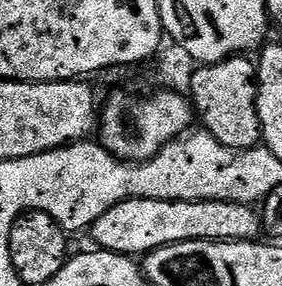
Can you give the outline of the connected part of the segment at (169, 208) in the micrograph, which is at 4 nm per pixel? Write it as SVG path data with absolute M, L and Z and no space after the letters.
M123 200L118 202L90 229L90 240L97 249L105 252L116 252L120 256L140 258L145 254L158 250L162 246L170 246L178 242L191 240L227 240L229 242L252 242L262 232L262 220L255 207L234 202L218 202L203 200L202 202L182 202L181 200Z

